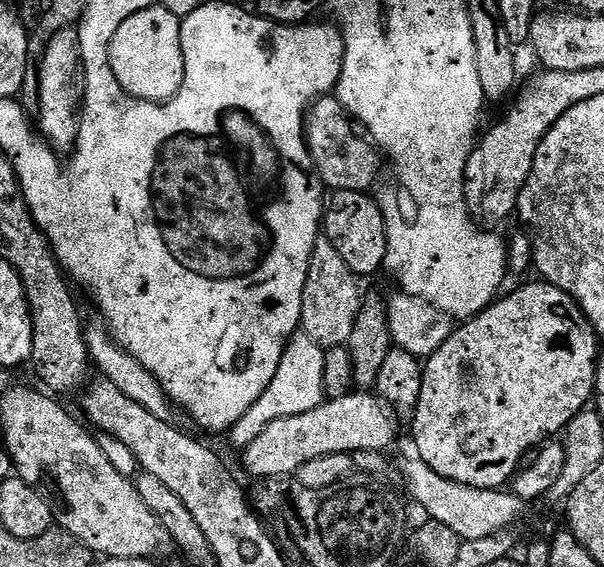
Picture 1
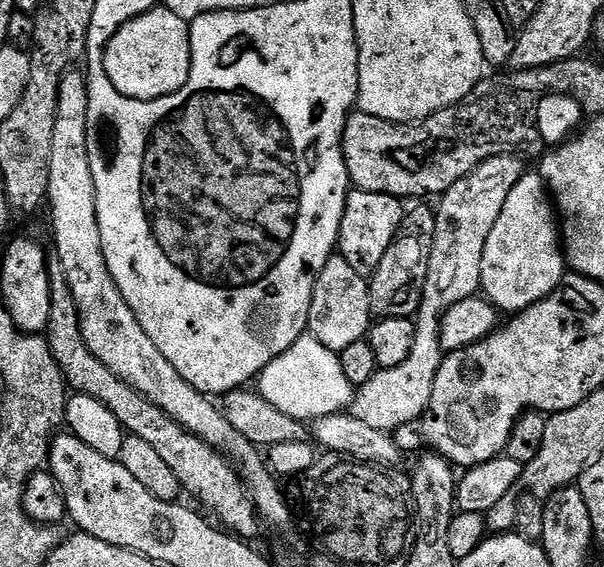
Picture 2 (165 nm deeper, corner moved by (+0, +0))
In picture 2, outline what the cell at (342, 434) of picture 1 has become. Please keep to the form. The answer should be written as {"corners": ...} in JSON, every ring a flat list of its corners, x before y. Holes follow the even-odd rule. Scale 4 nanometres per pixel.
{"corners":[[519,155,491,156,439,197,440,208,435,209,436,236,432,239,424,297,414,317,416,341,410,350,410,358,406,358,402,366,379,369,370,382,355,389,350,409,354,418,374,426,374,430,392,434,403,424,412,424,427,412,434,378,446,355,440,342,443,314,454,306,454,302,462,302,481,291,482,250,486,250,486,238,490,238,490,230,494,230,494,222,498,222,498,214,502,214,510,190,514,190,525,174,523,162]]}

